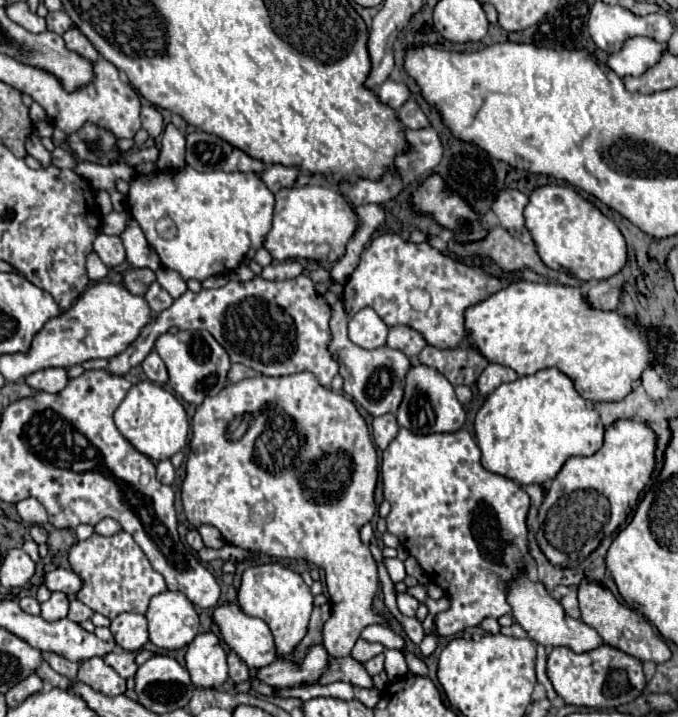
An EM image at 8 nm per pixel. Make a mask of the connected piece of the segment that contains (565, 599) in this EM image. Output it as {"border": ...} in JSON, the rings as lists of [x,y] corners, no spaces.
{"border":[[[556,586],[552,596],[564,606],[566,614],[572,618],[580,618],[580,610],[578,610],[577,588],[573,586]]]}

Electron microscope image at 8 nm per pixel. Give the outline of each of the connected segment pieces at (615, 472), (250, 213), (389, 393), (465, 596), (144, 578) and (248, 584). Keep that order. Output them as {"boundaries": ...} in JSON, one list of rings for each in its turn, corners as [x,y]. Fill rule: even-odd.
{"boundaries":[[[[616,420],[612,426],[606,428],[604,446],[588,456],[588,458],[570,458],[558,472],[558,476],[552,480],[550,490],[546,492],[544,504],[540,506],[540,530],[538,530],[538,544],[542,552],[548,556],[548,560],[554,566],[560,568],[572,568],[578,562],[582,562],[590,552],[598,548],[604,536],[610,536],[632,512],[632,508],[638,504],[638,498],[646,484],[650,482],[654,470],[656,470],[656,448],[658,448],[658,436],[654,436],[654,430],[648,424],[636,422],[636,420]]],[[[186,166],[178,172],[154,172],[146,176],[136,176],[130,182],[128,192],[128,208],[130,214],[138,220],[144,230],[150,246],[160,256],[162,266],[176,270],[186,282],[198,280],[204,282],[208,276],[232,272],[244,260],[250,248],[258,250],[264,246],[266,234],[272,228],[272,212],[274,212],[274,194],[266,188],[262,178],[254,172],[196,172]],[[162,218],[170,218],[176,226],[176,236],[162,238],[156,232],[156,222]]],[[[336,302],[332,306],[332,320],[330,320],[332,344],[328,346],[328,350],[332,350],[332,354],[350,370],[350,372],[342,372],[344,390],[372,416],[396,414],[398,404],[402,402],[402,396],[404,396],[402,384],[406,384],[406,372],[412,368],[412,362],[408,360],[408,356],[404,352],[392,350],[388,346],[382,346],[376,350],[364,350],[364,348],[352,344],[348,338],[346,326],[348,326],[348,316],[344,312],[344,306],[342,306],[342,302]]],[[[400,428],[398,436],[390,442],[390,446],[384,450],[382,454],[382,468],[380,468],[380,476],[382,476],[382,486],[384,486],[384,498],[390,502],[392,512],[388,514],[386,522],[388,522],[388,532],[392,532],[402,546],[406,546],[406,550],[410,552],[410,556],[414,556],[420,564],[420,568],[426,572],[426,576],[438,584],[444,594],[450,600],[450,608],[444,612],[436,614],[436,630],[440,636],[454,636],[458,632],[462,632],[464,628],[470,626],[480,626],[480,622],[484,618],[500,618],[510,614],[510,604],[508,604],[508,588],[510,584],[520,578],[524,572],[528,572],[528,568],[532,568],[536,562],[530,556],[530,548],[528,548],[528,528],[526,528],[526,518],[528,518],[528,510],[530,510],[530,496],[522,490],[520,484],[492,474],[488,470],[482,468],[480,464],[480,448],[476,444],[476,440],[466,432],[466,430],[458,430],[452,434],[428,434],[428,436],[416,436],[412,432],[408,432],[406,428]]],[[[118,532],[110,538],[92,534],[84,542],[76,542],[70,548],[70,566],[82,578],[82,590],[76,594],[94,612],[114,620],[122,612],[144,614],[152,596],[166,590],[164,578],[150,566],[142,548],[128,532]]],[[[280,564],[250,566],[242,574],[242,586],[238,590],[238,604],[244,614],[256,616],[268,624],[268,628],[274,636],[278,656],[288,656],[306,636],[310,612],[314,608],[312,600],[314,600],[314,596],[310,592],[310,588],[304,584],[304,580],[296,572],[292,572],[290,568],[284,568]]]]}

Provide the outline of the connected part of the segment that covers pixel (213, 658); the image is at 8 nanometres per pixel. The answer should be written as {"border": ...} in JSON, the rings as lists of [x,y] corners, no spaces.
{"border":[[[212,632],[198,634],[186,648],[186,670],[196,688],[216,688],[228,680],[226,652]]]}

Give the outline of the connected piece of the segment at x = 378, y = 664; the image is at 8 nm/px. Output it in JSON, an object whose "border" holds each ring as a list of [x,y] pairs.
{"border":[[[378,654],[378,656],[374,656],[372,660],[368,660],[368,662],[364,664],[364,668],[366,668],[366,672],[368,672],[370,676],[382,672],[382,670],[384,670],[384,654]]]}

